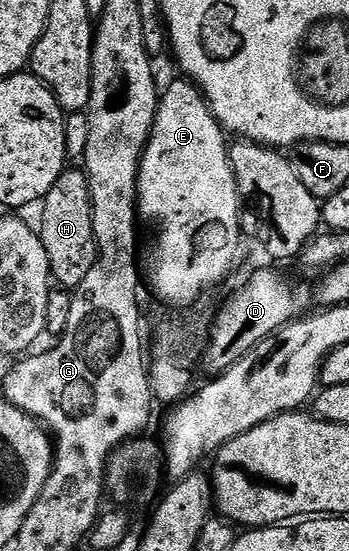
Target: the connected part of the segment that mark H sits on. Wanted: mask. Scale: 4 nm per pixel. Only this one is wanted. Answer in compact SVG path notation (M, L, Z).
M69 168L58 179L58 183L50 187L39 209L38 232L50 259L53 282L61 289L74 290L78 283L82 283L82 279L86 279L90 267L94 267L96 262L96 240L87 177L79 168Z

